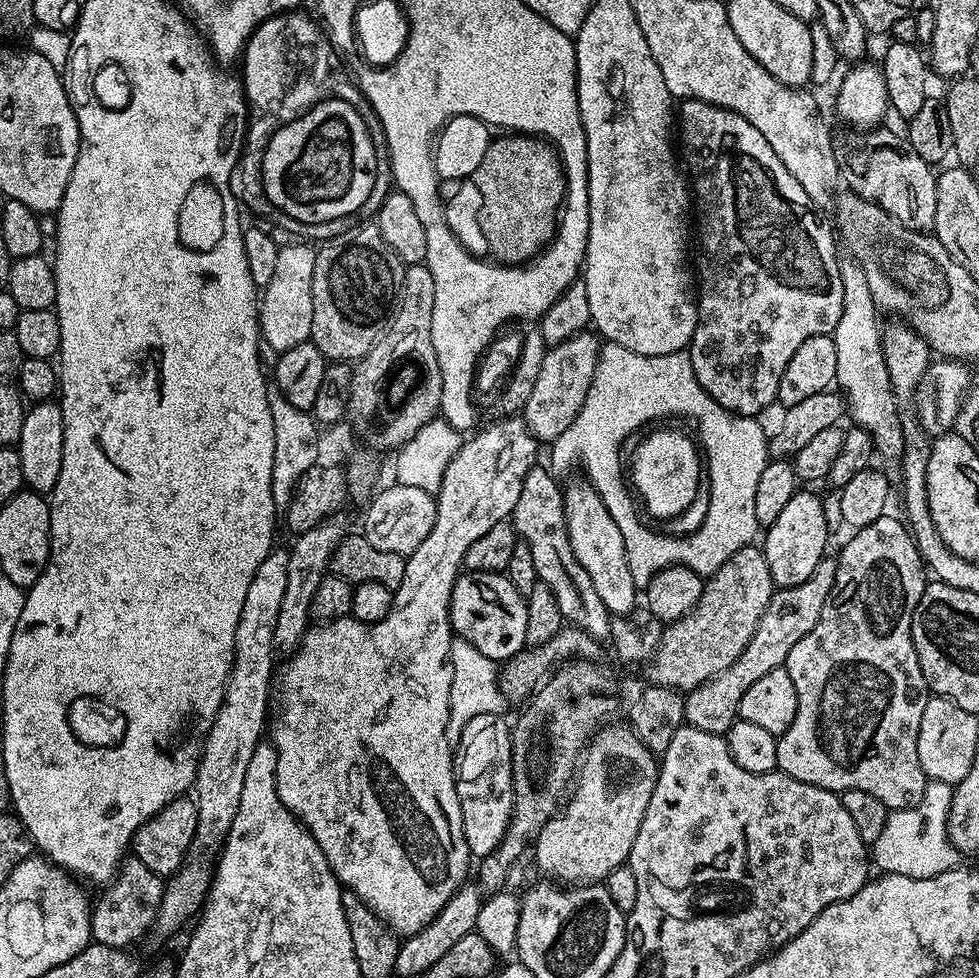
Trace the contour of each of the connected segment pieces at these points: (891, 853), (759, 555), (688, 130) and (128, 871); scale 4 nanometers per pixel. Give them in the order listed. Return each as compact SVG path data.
M929 780L922 798L909 808L897 808L889 811L886 826L882 826L882 834L870 846L870 860L873 865L880 867L881 873L902 874L906 878L934 878L934 874L942 874L946 870L957 867L962 857L948 837L948 815L952 801L953 785L937 780Z
M749 546L738 550L731 556L714 575L704 581L702 598L698 598L696 606L685 616L671 621L661 631L660 646L647 665L648 676L653 685L671 688L673 692L687 694L692 692L702 682L722 674L726 666L730 666L746 650L750 638L754 638L754 630L758 630L758 622L766 610L774 591L770 578L770 566L766 566L766 558L759 547Z
M701 100L683 101L678 108L678 144L679 147L680 144L684 147L682 160L686 168L686 163L688 163L687 171L690 173L690 192L694 197L694 212L695 215L696 212L700 215L697 220L696 217L694 220L695 235L696 232L700 235L700 268L698 264L698 299L696 301L698 326L694 326L692 343L688 345L686 351L692 363L694 378L700 383L702 390L706 390L706 394L715 404L739 416L756 418L761 415L759 412L764 412L771 404L777 403L778 382L782 382L782 374L786 370L790 358L794 358L798 346L802 346L802 342L806 342L806 338L831 334L838 326L838 318L842 318L841 257L836 256L838 242L834 237L833 229L831 227L828 229L816 217L817 209L814 207L812 199L806 194L806 190L802 190L798 178L794 178L794 174L790 174L790 170L786 170L782 158L778 158L778 154L774 154L774 150L770 150L770 142L766 142L766 138L762 138L760 131L754 126L750 126L750 122L746 122L746 118L742 118L742 114Z
M129 855L116 877L103 889L100 901L92 904L92 938L95 943L121 950L131 949L156 923L165 881L151 872L138 858Z

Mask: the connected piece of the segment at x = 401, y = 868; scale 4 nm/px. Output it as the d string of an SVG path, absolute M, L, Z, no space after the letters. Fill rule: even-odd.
M519 415L496 418L489 428L482 428L475 434L469 435L461 443L458 454L454 454L450 466L446 466L446 474L442 476L442 486L439 492L435 493L434 527L431 528L430 534L426 534L426 538L422 538L422 546L418 546L418 550L414 550L406 557L402 582L393 591L392 609L388 611L388 617L376 624L364 624L350 615L309 627L299 648L285 659L288 661L281 668L279 665L274 676L274 712L275 715L277 712L280 717L277 718L273 728L271 725L270 742L275 746L278 754L278 770L276 771L278 798L307 828L314 842L318 842L322 854L326 854L326 862L330 870L341 885L347 891L358 894L358 898L362 898L362 902L366 902L366 906L370 906L370 910L374 910L374 914L378 914L378 918L382 918L384 924L404 938L422 930L422 926L434 922L442 906L446 906L446 902L450 902L450 898L460 889L460 885L469 879L470 853L462 830L462 806L456 789L454 748L446 738L446 722L450 718L450 682L452 681L450 650L454 639L452 622L448 618L448 607L452 605L454 582L464 568L466 550L470 550L470 546L474 546L474 542L478 542L478 538L482 538L482 534L486 534L490 526L494 526L499 520L508 520L511 517L514 505L518 502L518 494L522 494L522 482L526 482L526 474L538 464L536 460L538 441Z

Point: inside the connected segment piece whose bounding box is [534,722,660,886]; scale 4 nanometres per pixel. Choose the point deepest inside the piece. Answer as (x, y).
(617, 773)

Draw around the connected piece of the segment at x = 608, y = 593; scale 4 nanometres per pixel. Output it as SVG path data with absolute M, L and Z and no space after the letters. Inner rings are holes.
M584 478L564 488L564 513L570 546L574 546L574 558L578 558L578 562L582 562L582 570L590 574L590 582L594 582L598 598L602 598L602 606L606 606L612 616L627 616L637 607L638 589L630 574L626 542L622 538L622 530L618 530L618 522L610 518L610 510L606 510L596 487Z

